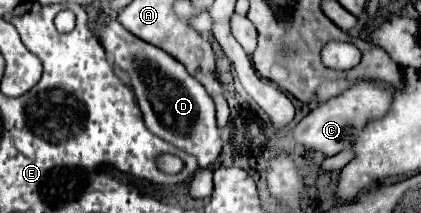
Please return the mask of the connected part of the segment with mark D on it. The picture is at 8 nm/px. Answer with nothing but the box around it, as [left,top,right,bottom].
[98,20,222,168]

